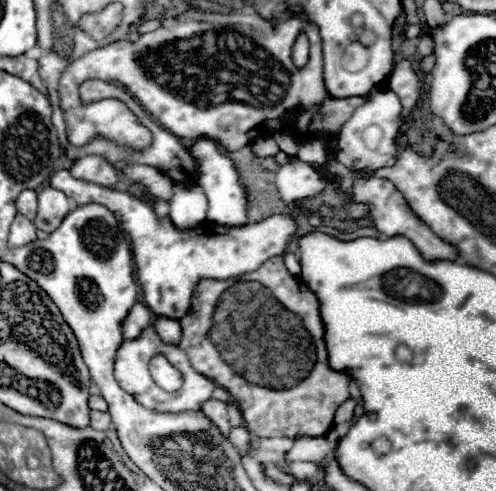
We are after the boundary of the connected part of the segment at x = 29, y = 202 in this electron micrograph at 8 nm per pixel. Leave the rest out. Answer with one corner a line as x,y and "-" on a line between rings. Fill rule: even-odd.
22,191
16,199
16,207
18,213
22,213
24,217
28,217
30,221
34,221
36,217
36,209
38,209
38,201
36,201
36,191

